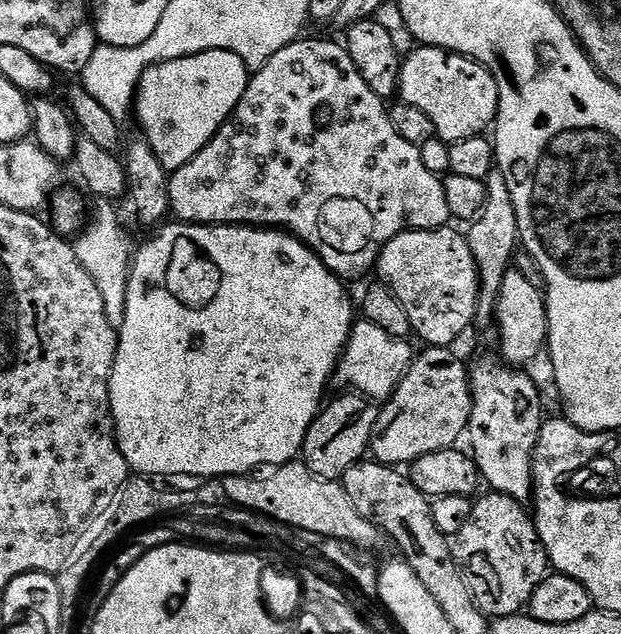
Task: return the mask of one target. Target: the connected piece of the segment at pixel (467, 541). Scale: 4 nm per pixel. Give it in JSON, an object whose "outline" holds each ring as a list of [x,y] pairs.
{"outline":[[[489,491],[487,495],[473,503],[466,526],[455,536],[454,559],[472,599],[485,616],[515,616],[527,609],[534,590],[549,575],[548,555],[538,538],[535,519],[521,501],[501,492]]]}

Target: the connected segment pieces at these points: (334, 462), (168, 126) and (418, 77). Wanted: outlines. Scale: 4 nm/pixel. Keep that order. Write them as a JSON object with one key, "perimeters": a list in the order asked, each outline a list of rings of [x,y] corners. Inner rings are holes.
{"perimeters":[[[[359,394],[340,395],[344,396],[338,397],[332,405],[329,403],[316,417],[304,439],[303,463],[323,480],[339,481],[350,466],[361,463],[369,451],[372,432],[376,428],[378,408],[373,401]]],[[[206,50],[202,54],[149,64],[136,89],[134,116],[140,119],[143,139],[154,150],[158,162],[170,174],[177,172],[218,135],[232,111],[242,102],[250,70],[230,50]]],[[[416,46],[412,53],[403,57],[400,66],[399,99],[405,100],[412,108],[417,108],[422,115],[428,116],[430,123],[436,127],[436,132],[445,140],[445,145],[451,146],[458,140],[474,138],[487,133],[495,125],[496,112],[500,95],[498,82],[491,72],[482,64],[461,56],[458,52],[447,52],[444,48],[431,46]]]]}

